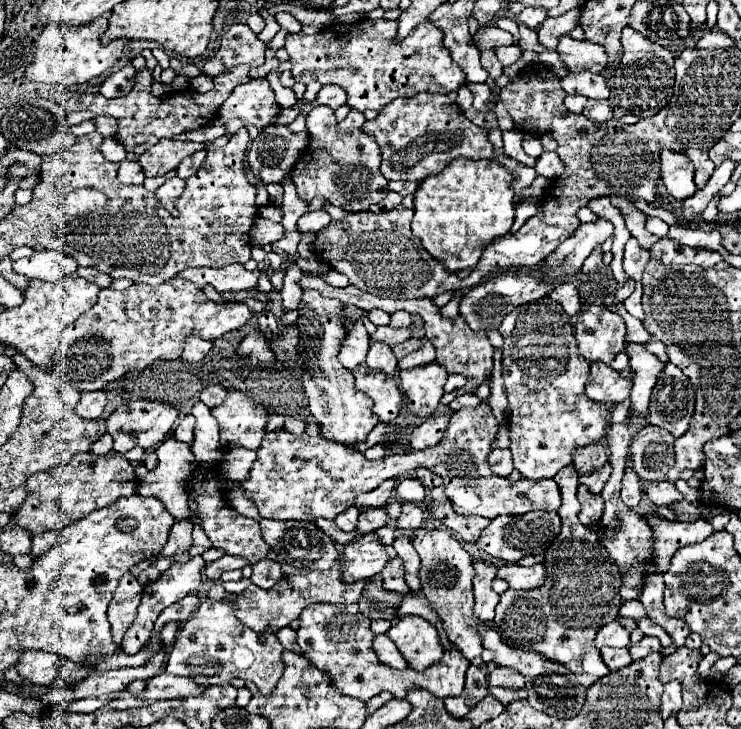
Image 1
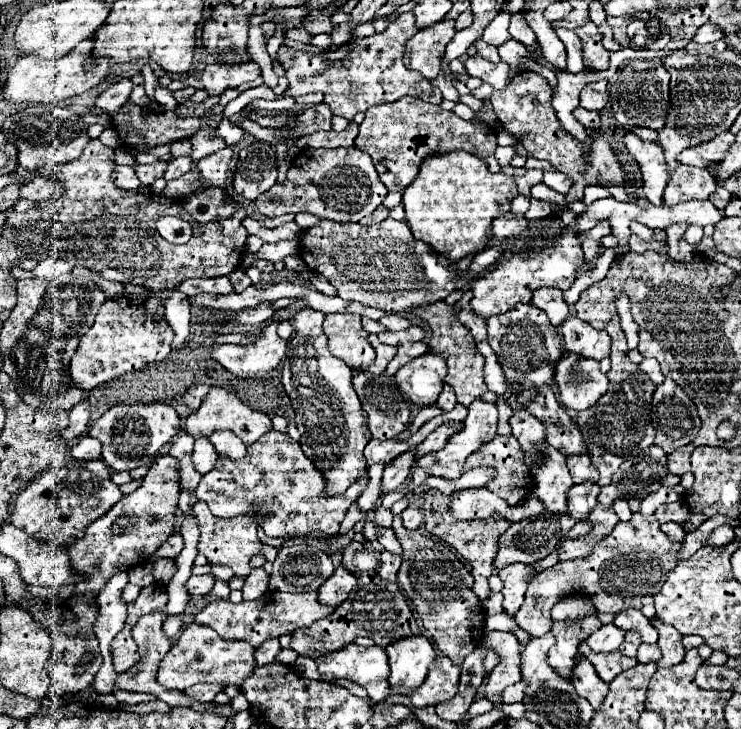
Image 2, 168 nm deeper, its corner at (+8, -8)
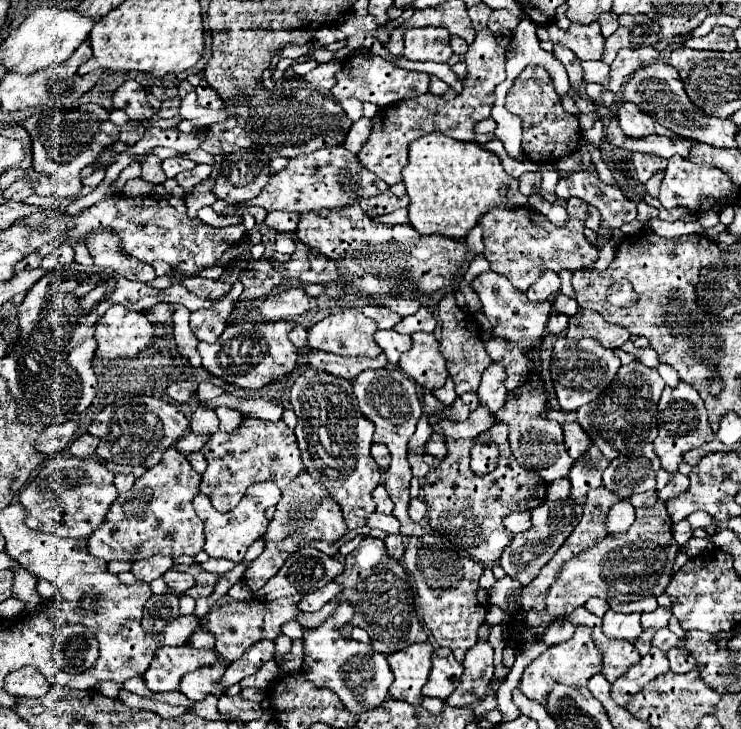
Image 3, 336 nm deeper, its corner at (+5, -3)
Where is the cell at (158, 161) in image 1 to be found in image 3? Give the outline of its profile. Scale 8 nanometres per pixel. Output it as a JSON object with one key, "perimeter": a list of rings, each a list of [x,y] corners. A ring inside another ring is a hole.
{"perimeter":[[[147,156],[141,162],[141,166],[143,166],[143,172],[141,172],[143,180],[147,180],[151,184],[163,184],[165,182],[167,176],[165,176],[165,172],[161,168],[161,160],[157,156]]]}

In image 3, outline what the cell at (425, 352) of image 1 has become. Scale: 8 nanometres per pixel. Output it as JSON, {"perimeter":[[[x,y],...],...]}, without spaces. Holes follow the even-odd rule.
{"perimeter":[[[377,330],[375,332],[375,342],[383,348],[383,352],[389,358],[389,364],[397,366],[399,358],[403,352],[407,352],[411,348],[411,336],[407,334],[397,334],[395,330]]]}

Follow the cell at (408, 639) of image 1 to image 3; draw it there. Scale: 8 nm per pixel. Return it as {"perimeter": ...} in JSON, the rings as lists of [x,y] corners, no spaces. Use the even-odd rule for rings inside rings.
{"perimeter":[[[419,642],[387,656],[389,666],[395,674],[395,680],[389,688],[391,698],[405,700],[409,704],[421,702],[421,688],[427,682],[431,670],[431,654],[431,642]]]}

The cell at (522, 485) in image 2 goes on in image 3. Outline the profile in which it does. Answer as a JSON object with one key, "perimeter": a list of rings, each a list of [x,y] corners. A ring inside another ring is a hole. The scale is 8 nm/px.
{"perimeter":[[[497,422],[483,440],[493,440],[499,448],[499,464],[493,472],[477,476],[471,474],[471,446],[479,440],[447,440],[449,454],[445,460],[425,476],[423,492],[429,510],[429,526],[455,546],[463,548],[473,560],[491,566],[513,540],[513,534],[503,526],[503,518],[515,510],[533,510],[541,506],[547,492],[547,482],[517,464],[509,440],[509,428]]]}

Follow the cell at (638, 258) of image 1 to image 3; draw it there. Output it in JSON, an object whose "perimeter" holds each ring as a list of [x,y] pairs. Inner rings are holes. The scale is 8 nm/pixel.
{"perimeter":[[[581,198],[567,200],[569,220],[565,226],[553,224],[547,216],[533,208],[511,208],[511,210],[491,210],[481,218],[485,258],[491,270],[511,280],[519,292],[527,292],[531,284],[539,280],[543,270],[571,270],[577,272],[587,268],[598,259],[599,251],[589,244],[584,235],[585,220],[589,206]]]}

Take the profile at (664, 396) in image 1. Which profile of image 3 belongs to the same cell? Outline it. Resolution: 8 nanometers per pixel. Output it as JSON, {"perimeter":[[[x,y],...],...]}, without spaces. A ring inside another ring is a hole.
{"perimeter":[[[683,380],[675,388],[665,386],[661,400],[659,400],[657,426],[659,426],[659,436],[655,438],[653,446],[655,446],[657,456],[661,458],[661,466],[667,472],[675,472],[679,468],[679,464],[683,462],[683,454],[687,450],[701,446],[705,442],[711,442],[715,438],[713,430],[709,428],[707,410],[705,410],[705,404],[703,404],[699,392],[691,384],[685,384]]]}

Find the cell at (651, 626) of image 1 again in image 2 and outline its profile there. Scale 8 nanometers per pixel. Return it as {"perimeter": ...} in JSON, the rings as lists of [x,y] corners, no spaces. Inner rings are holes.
{"perimeter":[[[638,609],[620,611],[618,615],[614,615],[614,625],[620,627],[620,629],[624,629],[624,631],[638,631],[642,635],[642,641],[644,643],[656,643],[658,641],[656,627]]]}

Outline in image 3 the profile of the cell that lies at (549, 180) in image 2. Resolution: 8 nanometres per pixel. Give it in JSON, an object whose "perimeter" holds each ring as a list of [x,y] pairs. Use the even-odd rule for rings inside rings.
{"perimeter":[[[587,170],[561,178],[555,193],[564,200],[577,197],[595,208],[603,208],[603,226],[609,230],[621,228],[637,216],[635,204],[629,202],[619,188],[603,184],[597,174]]]}

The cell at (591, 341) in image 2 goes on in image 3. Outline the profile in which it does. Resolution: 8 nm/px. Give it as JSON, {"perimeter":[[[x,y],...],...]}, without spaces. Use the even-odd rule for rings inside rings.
{"perimeter":[[[579,310],[569,318],[565,336],[571,340],[593,338],[605,348],[619,348],[623,342],[629,340],[631,334],[623,326],[605,322],[595,310]]]}

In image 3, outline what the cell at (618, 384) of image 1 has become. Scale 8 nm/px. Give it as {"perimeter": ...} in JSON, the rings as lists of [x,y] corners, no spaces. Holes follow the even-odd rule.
{"perimeter":[[[565,336],[557,338],[551,356],[551,378],[553,378],[559,406],[569,412],[569,410],[577,410],[585,402],[591,402],[601,394],[601,390],[605,390],[605,386],[609,386],[619,366],[621,362],[613,354],[613,350],[603,348],[599,342],[593,342],[593,338],[583,338],[577,342]]]}

